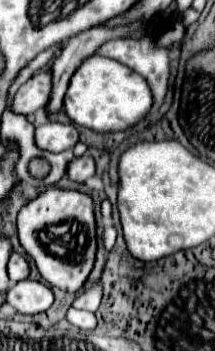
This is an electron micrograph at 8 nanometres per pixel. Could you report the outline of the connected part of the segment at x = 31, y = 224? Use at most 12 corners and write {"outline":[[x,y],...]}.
{"outline":[[48,188],[18,238],[50,286],[78,294],[96,260],[92,198]]}

